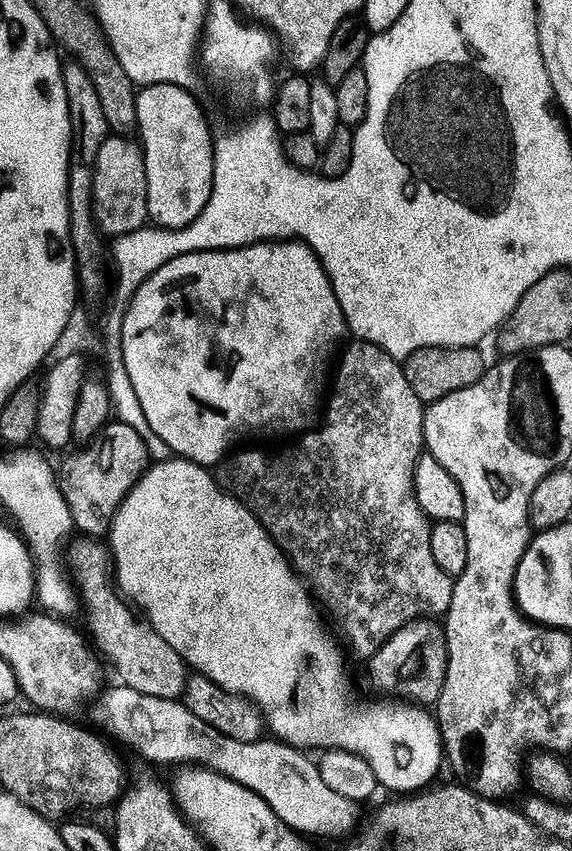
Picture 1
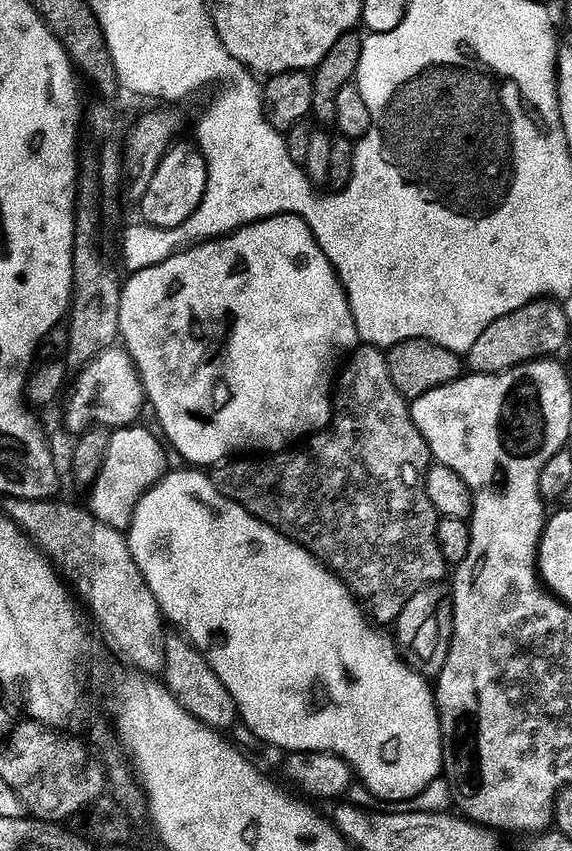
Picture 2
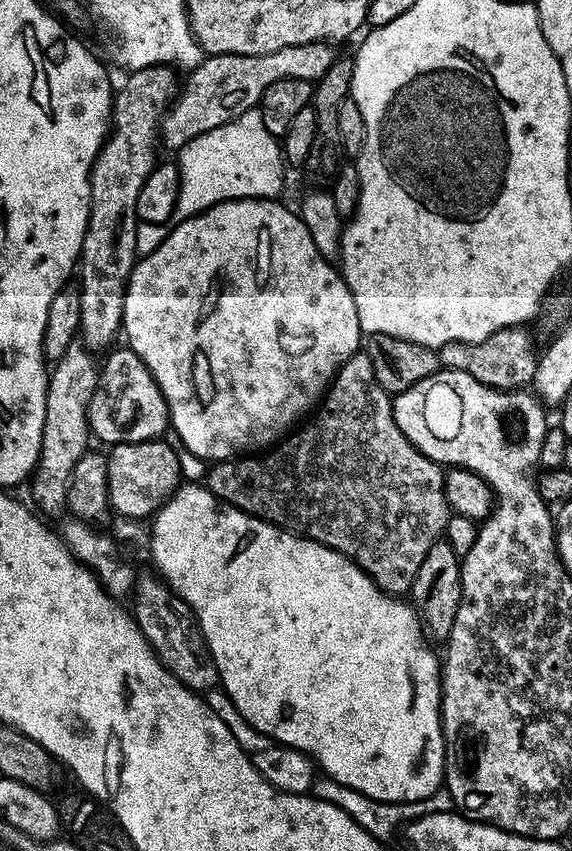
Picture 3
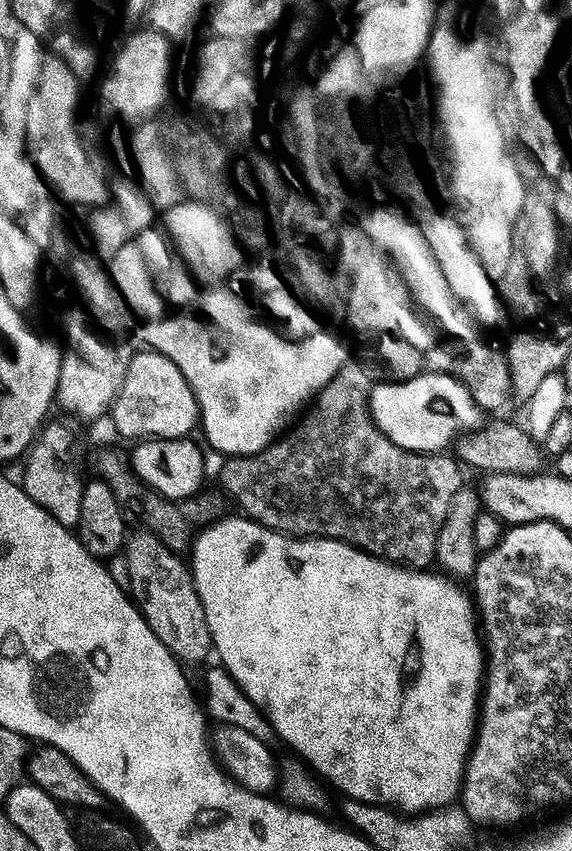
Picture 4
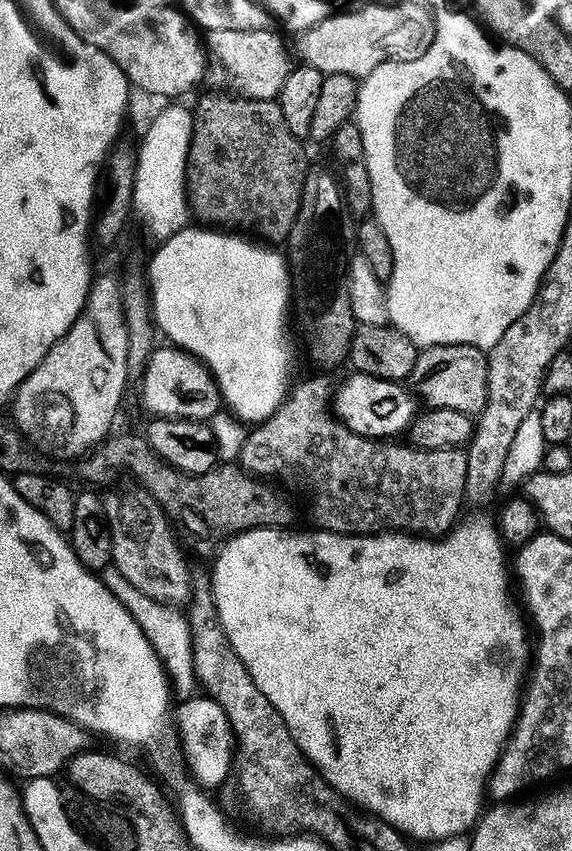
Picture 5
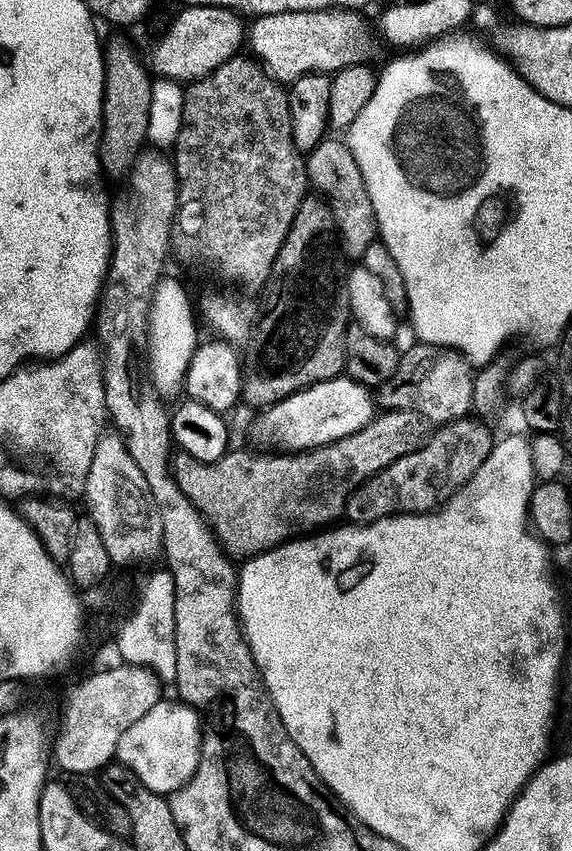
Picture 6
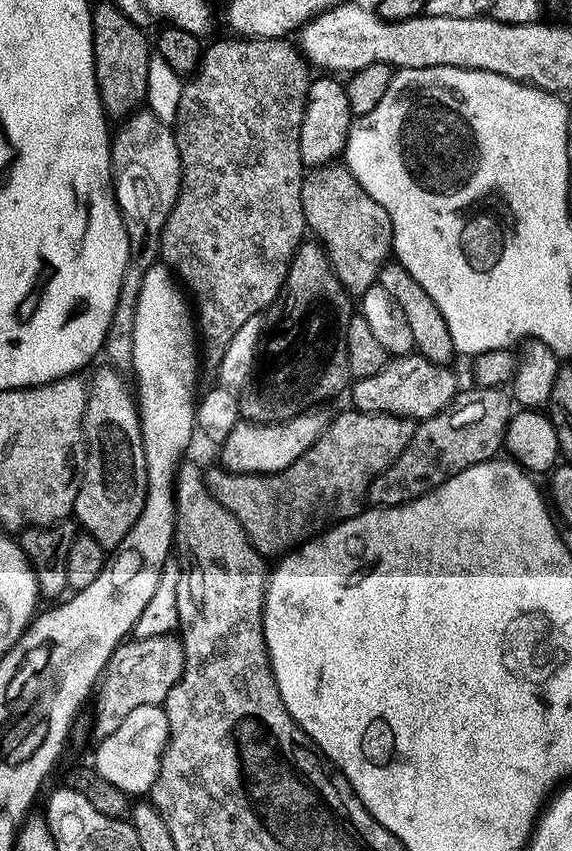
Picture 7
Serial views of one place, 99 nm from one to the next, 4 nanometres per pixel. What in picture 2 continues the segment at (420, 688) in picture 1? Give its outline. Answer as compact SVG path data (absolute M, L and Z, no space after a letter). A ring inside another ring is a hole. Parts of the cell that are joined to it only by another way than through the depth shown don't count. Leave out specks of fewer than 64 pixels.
M442 584L428 585L413 594L394 621L394 639L401 659L405 660L416 672L426 678L434 678L445 665L446 654L453 632L453 606L449 589Z

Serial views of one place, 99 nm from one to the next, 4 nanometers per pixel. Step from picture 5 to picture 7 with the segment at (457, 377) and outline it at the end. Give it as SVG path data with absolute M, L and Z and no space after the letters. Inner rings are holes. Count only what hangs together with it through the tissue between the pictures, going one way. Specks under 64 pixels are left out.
M419 354L397 356L389 359L378 374L370 374L361 380L353 379L351 407L357 412L403 416L406 420L429 420L434 414L447 408L458 395L456 376L448 364L435 364Z

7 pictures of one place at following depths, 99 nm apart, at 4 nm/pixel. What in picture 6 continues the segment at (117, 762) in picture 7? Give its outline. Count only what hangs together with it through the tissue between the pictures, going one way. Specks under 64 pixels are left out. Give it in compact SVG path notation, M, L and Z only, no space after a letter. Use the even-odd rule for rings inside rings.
M160 699L136 720L117 744L115 759L133 772L134 777L154 793L168 796L187 783L200 761L202 718L195 708L181 700Z

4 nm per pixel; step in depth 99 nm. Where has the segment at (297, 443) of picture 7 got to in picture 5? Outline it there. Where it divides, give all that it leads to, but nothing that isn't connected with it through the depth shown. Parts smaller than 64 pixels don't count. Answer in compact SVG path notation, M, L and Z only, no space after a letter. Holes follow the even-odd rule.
M358 371L345 378L334 392L334 415L348 429L359 436L369 438L396 438L407 433L408 427L418 415L418 400L403 383L379 380Z

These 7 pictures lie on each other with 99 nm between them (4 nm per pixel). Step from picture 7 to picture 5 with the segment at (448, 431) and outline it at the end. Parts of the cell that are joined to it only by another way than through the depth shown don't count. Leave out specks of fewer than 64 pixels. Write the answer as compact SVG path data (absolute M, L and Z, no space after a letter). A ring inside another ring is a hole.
M316 375L320 376L302 381L297 388L295 385L290 392L291 398L285 398L280 408L247 433L238 457L239 467L257 478L301 476L304 480L312 480L312 516L326 532L375 534L387 530L419 534L425 538L440 538L451 532L461 515L460 502L464 498L465 449L426 450L354 434L330 411L334 384L324 377L327 375Z

